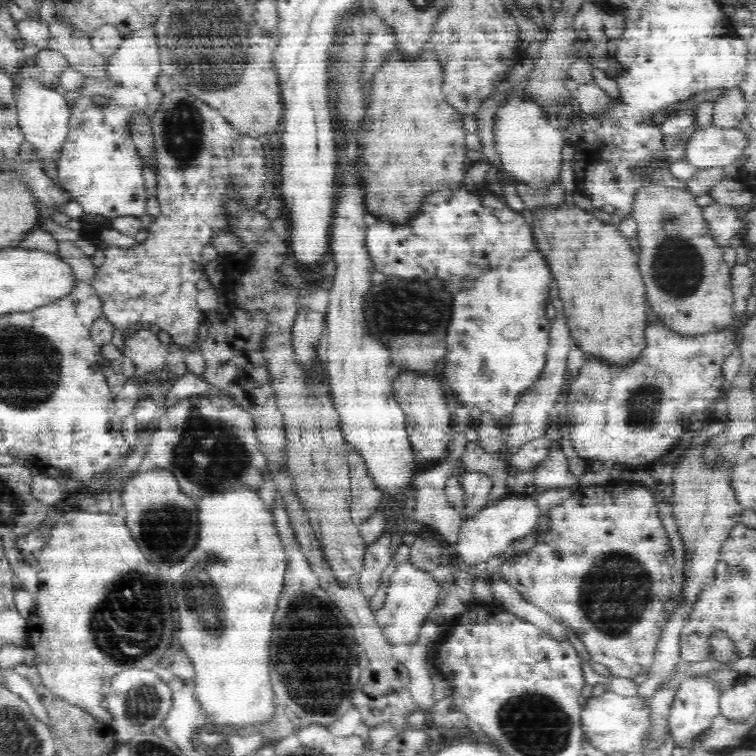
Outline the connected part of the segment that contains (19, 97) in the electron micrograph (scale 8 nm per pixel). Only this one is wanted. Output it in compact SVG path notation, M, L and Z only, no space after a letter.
M18 74L14 79L18 120L26 140L34 144L40 160L58 160L60 148L69 131L71 108L64 96L55 87L46 85L40 77Z

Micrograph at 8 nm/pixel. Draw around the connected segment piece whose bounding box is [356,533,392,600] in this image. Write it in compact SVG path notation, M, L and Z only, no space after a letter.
M389 533L382 534L382 538L378 538L376 542L367 543L364 547L362 568L356 580L358 589L369 600L378 590L384 570L389 568L392 562L391 537Z

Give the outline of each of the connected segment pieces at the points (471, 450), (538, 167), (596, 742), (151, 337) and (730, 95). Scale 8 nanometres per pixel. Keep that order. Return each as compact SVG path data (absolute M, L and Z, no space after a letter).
M470 427L464 431L465 437L467 439L467 444L465 445L465 450L461 456L463 470L467 472L484 472L484 474L488 474L488 476L492 476L492 492L490 492L489 500L491 502L496 502L500 500L503 496L506 496L509 493L509 489L507 486L507 474L506 474L506 458L509 458L511 454L508 456L500 456L498 452L484 452L482 448L480 448L478 444L478 434L476 429L472 429Z
M519 91L512 94L512 100L499 108L494 127L495 148L502 160L502 168L514 183L542 190L558 186L561 184L562 150L565 143L561 132L533 102L523 100Z
M606 689L597 697L590 697L581 708L581 727L588 742L604 753L626 752L637 754L648 724L648 707L635 697L622 698Z
M139 325L125 343L130 348L128 355L142 374L163 370L169 348L158 339L158 332Z
M734 85L724 89L722 96L715 101L712 123L722 127L741 125L746 112L744 91L738 85Z

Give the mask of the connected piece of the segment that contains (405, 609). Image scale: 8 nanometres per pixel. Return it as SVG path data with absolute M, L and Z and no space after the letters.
M410 563L400 564L389 578L386 598L375 614L382 632L392 646L414 646L420 642L420 630L428 614L439 603L439 582L431 573L422 572Z

